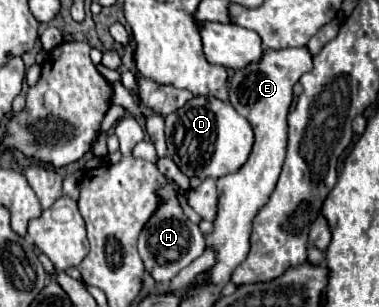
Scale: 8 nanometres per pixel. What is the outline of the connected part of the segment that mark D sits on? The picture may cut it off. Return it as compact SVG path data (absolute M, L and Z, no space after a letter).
M195 96L183 108L165 116L165 136L171 160L183 174L201 180L237 172L247 162L253 146L251 124L239 116L229 102L213 96Z

